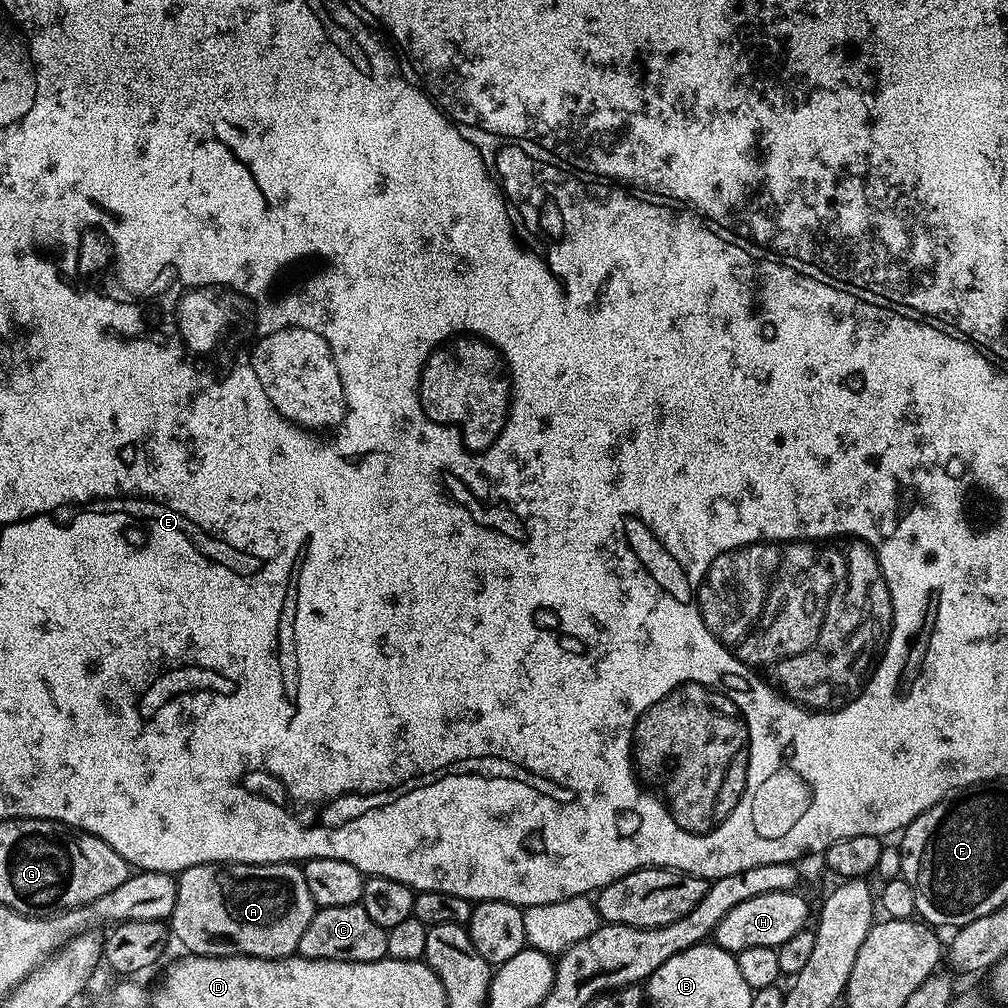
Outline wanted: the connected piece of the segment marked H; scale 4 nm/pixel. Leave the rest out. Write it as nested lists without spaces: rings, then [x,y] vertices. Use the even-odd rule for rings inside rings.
[[[795,891],[771,892],[758,894],[754,898],[746,898],[746,902],[738,902],[722,922],[718,922],[714,933],[715,943],[733,954],[746,950],[746,946],[770,946],[779,948],[786,938],[794,938],[794,934],[805,931],[808,920],[808,904]]]

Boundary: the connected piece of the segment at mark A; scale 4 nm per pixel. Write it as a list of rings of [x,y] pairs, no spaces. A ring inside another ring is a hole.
[[[289,862],[287,864],[199,864],[190,866],[185,872],[179,873],[176,880],[176,897],[174,898],[174,910],[170,917],[170,932],[188,947],[187,951],[193,956],[253,956],[263,960],[285,960],[299,949],[302,942],[302,933],[306,926],[314,918],[318,910],[314,898],[306,886],[303,867],[299,863]]]

